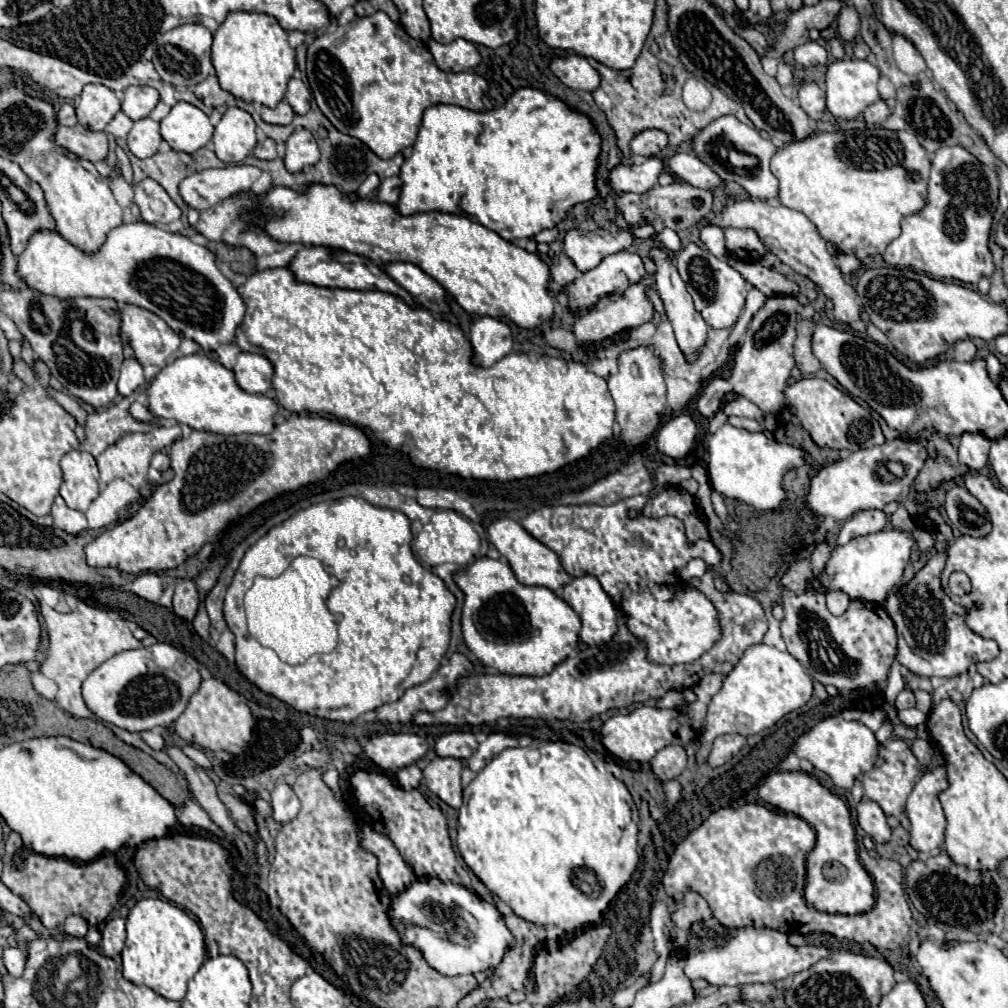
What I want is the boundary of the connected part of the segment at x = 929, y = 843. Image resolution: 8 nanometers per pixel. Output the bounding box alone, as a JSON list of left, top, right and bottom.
[906,767,948,855]

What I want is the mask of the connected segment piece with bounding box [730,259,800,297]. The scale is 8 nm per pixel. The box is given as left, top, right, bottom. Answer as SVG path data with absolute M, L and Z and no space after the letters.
M730 259L730 265L748 283L752 283L756 289L760 289L768 297L772 297L772 295L792 295L792 297L796 297L800 293L798 285L794 281L786 279L778 271L772 271L772 269L762 267L760 263L744 263L744 261L738 261L738 259Z

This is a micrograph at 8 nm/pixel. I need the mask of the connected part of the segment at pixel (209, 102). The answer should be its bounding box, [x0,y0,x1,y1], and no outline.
[194,77,228,107]

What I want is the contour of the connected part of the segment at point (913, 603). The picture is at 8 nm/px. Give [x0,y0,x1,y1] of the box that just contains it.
[882,553,998,677]

